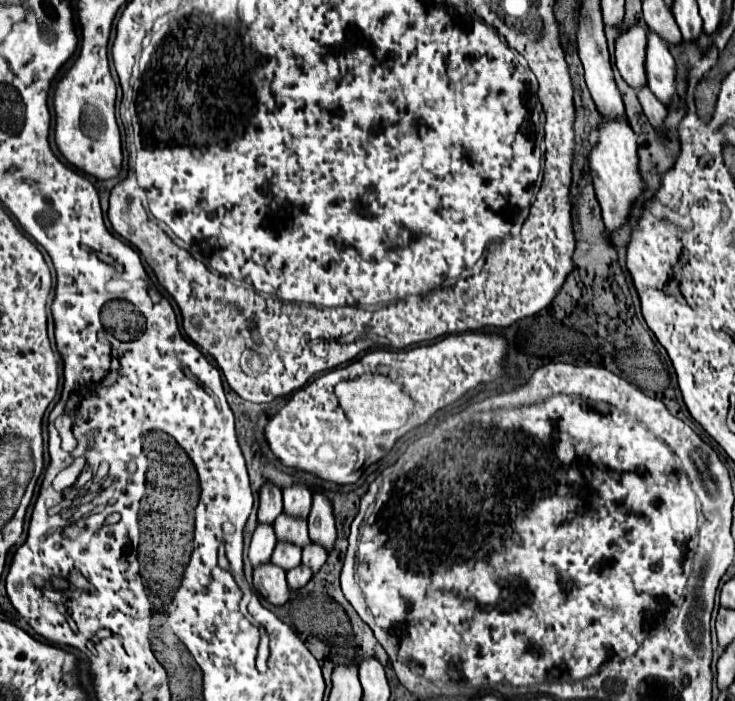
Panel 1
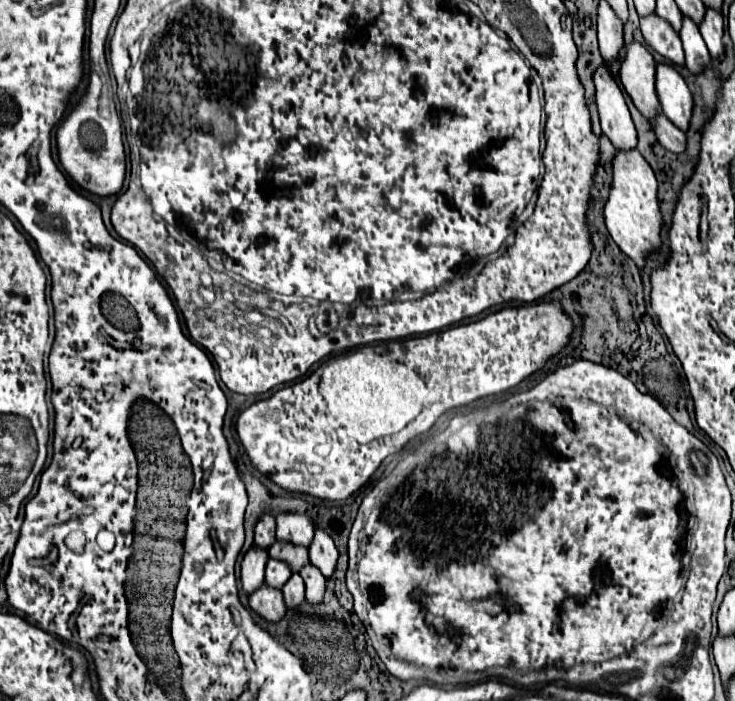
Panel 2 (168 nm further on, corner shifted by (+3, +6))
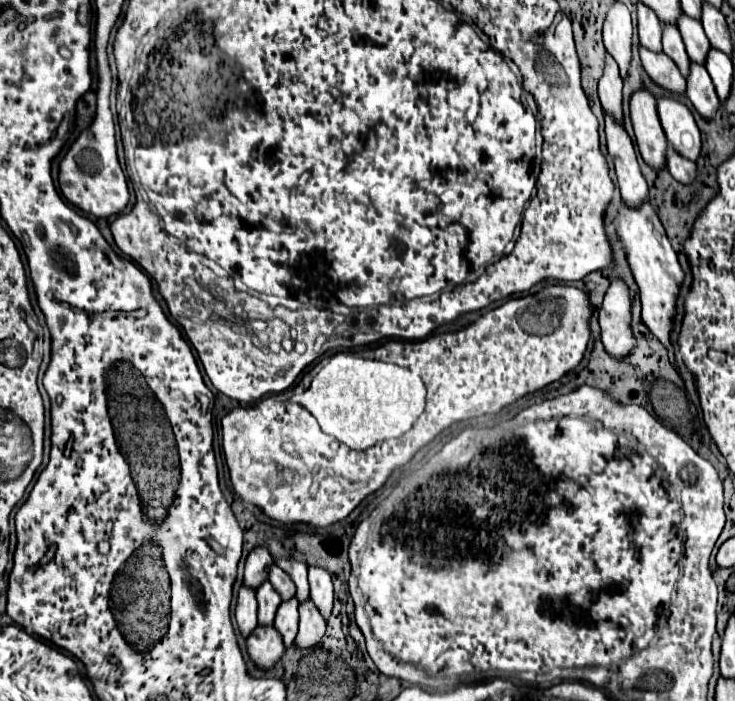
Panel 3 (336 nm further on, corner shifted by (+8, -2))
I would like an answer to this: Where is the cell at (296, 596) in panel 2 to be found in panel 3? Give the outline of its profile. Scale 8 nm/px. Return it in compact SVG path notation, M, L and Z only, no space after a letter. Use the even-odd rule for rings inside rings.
M296 598L280 604L280 608L276 612L274 628L278 630L278 634L282 634L282 642L286 648L294 644L294 638L298 632L298 602L296 602Z

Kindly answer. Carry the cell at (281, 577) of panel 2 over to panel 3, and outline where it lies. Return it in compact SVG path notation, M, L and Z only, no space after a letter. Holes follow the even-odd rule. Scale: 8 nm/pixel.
M264 582L258 592L256 592L256 600L258 600L258 624L260 626L270 626L274 624L274 614L280 606L280 596L278 592L272 588L270 582Z

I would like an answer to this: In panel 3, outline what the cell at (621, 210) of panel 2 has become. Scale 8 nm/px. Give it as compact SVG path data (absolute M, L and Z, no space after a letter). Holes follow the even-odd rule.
M646 202L638 210L630 208L620 208L616 216L616 232L626 248L628 262L632 266L636 284L640 288L640 298L642 298L642 320L650 328L650 332L666 346L670 364L678 370L676 356L674 356L674 346L670 344L670 332L674 326L674 316L676 316L676 300L680 294L680 286L684 282L684 270L678 264L678 256L672 250L664 226L660 224L656 212L652 206Z

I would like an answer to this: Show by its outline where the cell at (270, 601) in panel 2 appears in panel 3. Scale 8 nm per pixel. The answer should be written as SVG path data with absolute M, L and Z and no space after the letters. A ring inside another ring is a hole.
M258 626L248 636L246 646L252 662L262 670L274 668L284 656L284 644L274 626Z

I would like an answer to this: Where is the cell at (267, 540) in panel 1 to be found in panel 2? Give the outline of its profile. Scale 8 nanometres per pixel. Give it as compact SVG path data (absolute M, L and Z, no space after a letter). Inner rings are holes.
M251 546L241 562L241 584L247 594L257 590L265 578L265 564L267 564L267 550L255 550Z

